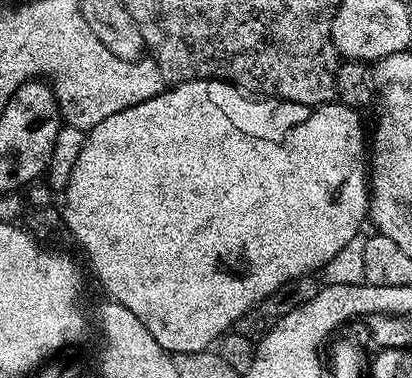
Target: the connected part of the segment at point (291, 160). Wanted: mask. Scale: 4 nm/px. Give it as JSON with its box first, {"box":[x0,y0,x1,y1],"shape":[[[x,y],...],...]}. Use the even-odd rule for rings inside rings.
{"box":[60,80,370,354],"shape":[[[193,80],[167,87],[159,96],[148,98],[136,106],[128,106],[119,113],[105,118],[104,122],[88,132],[84,150],[76,158],[72,178],[66,183],[66,201],[60,204],[62,217],[68,222],[71,237],[86,251],[94,276],[106,287],[106,292],[115,304],[122,304],[144,326],[162,349],[171,354],[180,352],[204,352],[217,345],[237,325],[245,312],[252,310],[264,298],[268,298],[277,288],[301,276],[317,273],[352,238],[363,231],[362,223],[367,223],[370,211],[370,186],[368,183],[368,132],[362,129],[362,120],[355,109],[341,102],[319,104],[312,111],[312,119],[302,124],[286,148],[274,148],[274,144],[258,144],[258,140],[246,140],[234,132],[230,120],[210,104],[213,80]]]}

